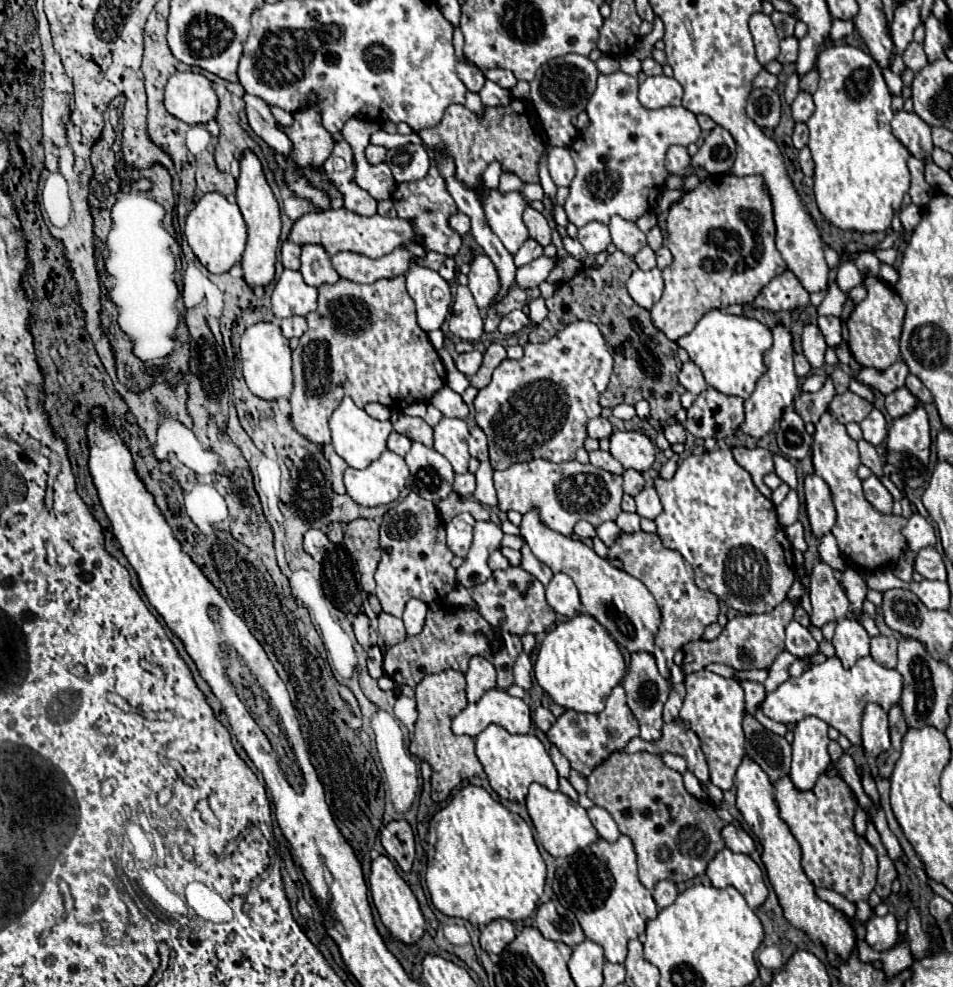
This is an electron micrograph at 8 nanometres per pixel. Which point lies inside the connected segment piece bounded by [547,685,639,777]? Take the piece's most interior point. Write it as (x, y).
(586, 740)

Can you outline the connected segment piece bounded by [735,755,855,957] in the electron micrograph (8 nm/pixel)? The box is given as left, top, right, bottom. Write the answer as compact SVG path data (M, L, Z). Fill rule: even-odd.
M743 757L743 763L737 769L737 779L735 779L735 787L737 787L737 809L741 811L745 823L753 829L753 833L759 837L761 845L763 845L763 863L767 869L767 877L779 897L779 903L783 907L785 919L795 925L797 929L805 931L809 935L809 939L813 939L815 943L821 943L823 947L827 947L829 951L841 955L841 957L849 957L851 949L855 947L855 933L853 927L849 923L849 919L839 913L837 909L833 909L829 903L821 901L815 895L815 887L811 885L811 881L805 877L799 861L801 861L801 849L795 841L795 837L791 835L789 827L785 825L785 821L781 821L779 817L779 809L773 797L773 785L767 777L767 773L759 767L759 763L755 763L751 757Z

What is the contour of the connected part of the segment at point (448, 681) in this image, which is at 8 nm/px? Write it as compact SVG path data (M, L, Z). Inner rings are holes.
M447 669L437 675L427 675L417 687L415 687L415 699L417 699L417 711L419 719L415 723L415 737L409 745L409 751L417 755L421 761L427 761L433 769L431 775L431 787L433 787L433 801L443 803L451 791L459 785L463 785L467 779L477 777L483 767L475 755L475 741L471 737L459 737L451 731L451 721L465 709L467 697L465 697L465 675L461 671Z

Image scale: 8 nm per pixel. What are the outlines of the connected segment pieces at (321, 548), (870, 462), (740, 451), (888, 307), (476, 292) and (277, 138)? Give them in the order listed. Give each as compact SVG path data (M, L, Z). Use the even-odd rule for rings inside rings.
M311 529L304 535L303 548L315 561L323 561L325 551L331 547L333 543L319 529Z
M861 439L857 445L859 445L861 463L863 463L865 467L869 467L877 477L881 477L881 475L883 475L883 465L881 465L881 461L879 461L879 455L877 455L875 447L869 445L865 439Z
M733 447L733 457L735 461L753 477L753 483L757 485L757 489L771 499L771 489L763 483L763 477L773 473L773 455L769 449L749 449L749 447Z
M865 277L865 283L867 283L867 297L861 303L857 303L857 307L847 319L849 349L861 367L885 369L899 359L899 337L905 317L905 303L895 293L895 289L883 283L881 279ZM875 333L879 333L879 337L875 337Z
M475 255L471 261L471 271L469 271L469 289L475 297L475 303L481 311L485 311L491 305L493 295L497 293L497 271L489 257L485 255Z
M243 95L245 101L245 113L249 119L249 125L253 129L255 135L259 135L269 147L273 147L279 153L289 153L291 145L289 139L285 137L285 133L281 133L277 129L277 121L269 111L269 105L265 101L261 101L255 95Z

